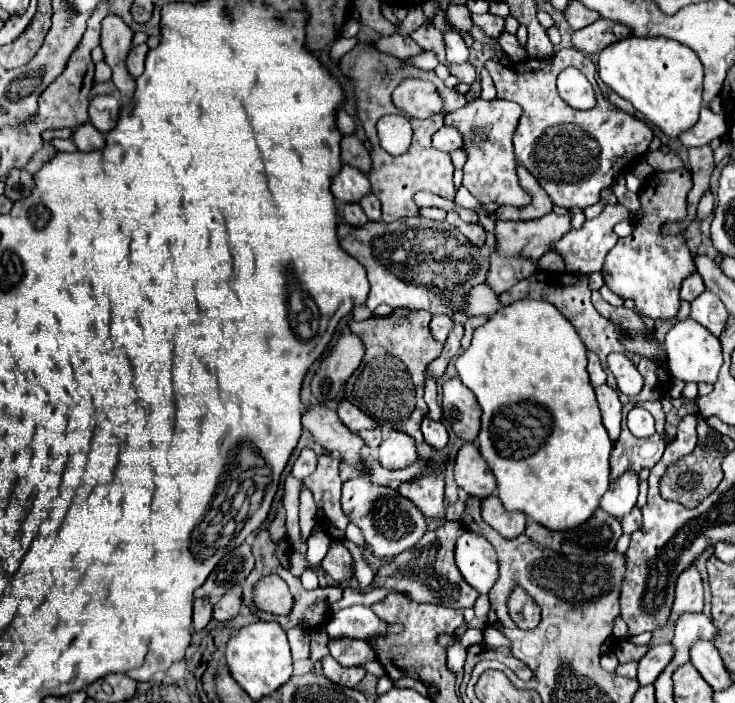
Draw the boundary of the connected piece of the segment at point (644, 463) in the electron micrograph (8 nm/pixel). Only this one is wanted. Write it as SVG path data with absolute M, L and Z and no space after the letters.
M650 400L644 402L644 408L656 418L656 434L640 440L636 436L632 436L632 432L626 428L626 414L632 408L632 404L626 404L622 408L622 434L618 438L618 442L614 444L612 456L610 456L610 478L618 478L622 476L626 470L634 470L640 472L642 468L652 468L664 454L666 442L664 442L664 422L666 422L666 414L662 410L660 400Z

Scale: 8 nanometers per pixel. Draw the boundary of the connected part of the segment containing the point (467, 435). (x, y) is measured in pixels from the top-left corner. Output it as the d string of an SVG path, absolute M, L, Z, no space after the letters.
M458 378L444 382L442 408L444 420L462 442L472 442L478 436L482 410L472 392Z

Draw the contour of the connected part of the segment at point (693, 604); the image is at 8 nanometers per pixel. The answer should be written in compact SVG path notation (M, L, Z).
M696 564L686 568L676 580L676 598L674 598L674 612L702 612L702 580Z

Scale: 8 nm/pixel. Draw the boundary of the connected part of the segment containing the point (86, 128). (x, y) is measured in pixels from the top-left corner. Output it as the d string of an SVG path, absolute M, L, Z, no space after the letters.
M82 124L74 130L72 134L74 138L74 144L80 152L92 152L92 150L100 150L104 148L106 140L104 140L104 134L98 132L92 124Z

